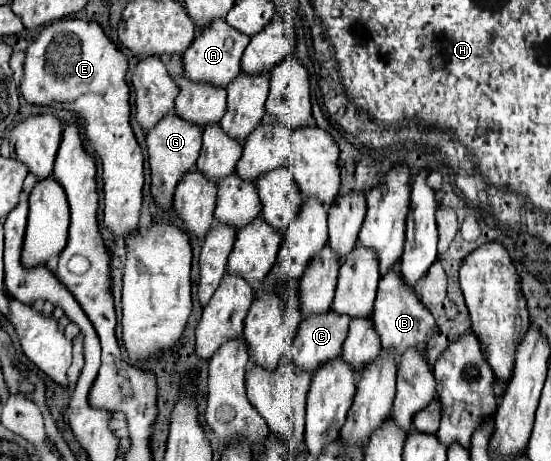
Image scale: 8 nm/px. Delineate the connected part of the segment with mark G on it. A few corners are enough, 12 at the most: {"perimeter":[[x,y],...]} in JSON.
{"perimeter":[[168,113],[146,131],[152,195],[170,211],[196,165],[200,125]]}

